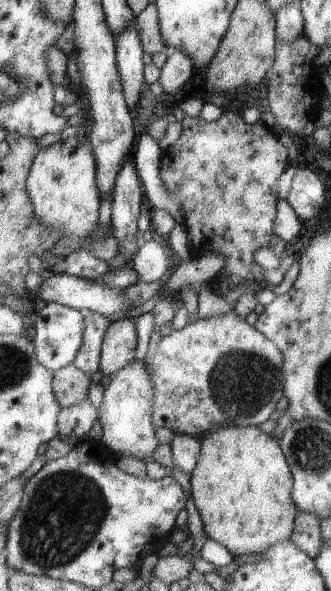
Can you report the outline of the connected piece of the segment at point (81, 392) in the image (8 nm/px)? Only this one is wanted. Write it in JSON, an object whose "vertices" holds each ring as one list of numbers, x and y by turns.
{"vertices":[[74,364,55,371,54,392,62,409,88,401,88,392,92,386,90,375]]}

